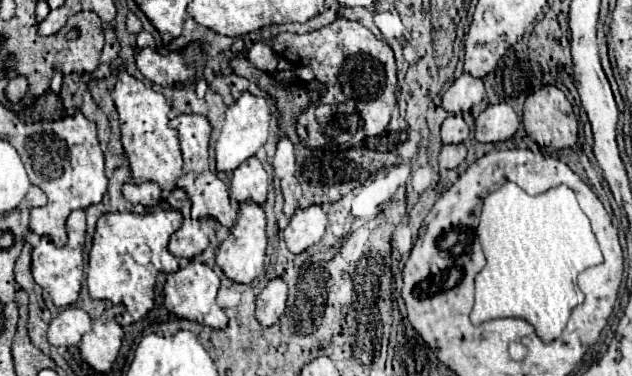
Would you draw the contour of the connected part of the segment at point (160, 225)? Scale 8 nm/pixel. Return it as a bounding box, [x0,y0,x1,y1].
[88,210,182,324]

